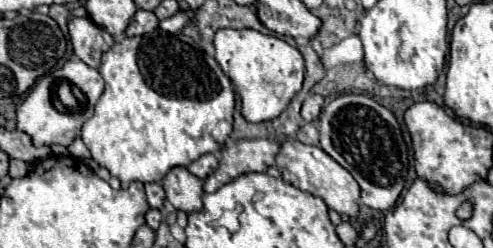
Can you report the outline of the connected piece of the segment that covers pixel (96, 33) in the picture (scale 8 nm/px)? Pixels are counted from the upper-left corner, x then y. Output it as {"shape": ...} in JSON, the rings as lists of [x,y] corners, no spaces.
{"shape":[[[74,17],[68,21],[68,31],[70,31],[70,41],[74,55],[82,59],[88,67],[98,69],[100,65],[100,55],[112,47],[114,37],[108,35],[104,29],[96,27],[88,17]]]}

